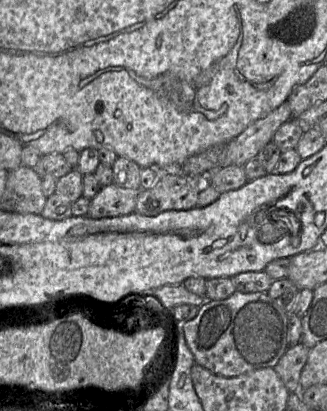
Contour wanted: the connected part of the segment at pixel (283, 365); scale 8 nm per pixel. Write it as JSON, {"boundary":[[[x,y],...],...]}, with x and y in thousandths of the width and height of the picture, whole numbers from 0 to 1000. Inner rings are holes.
{"boundary":[[[920,832],[890,839],[838,898],[887,956],[917,954],[917,915],[948,849]]]}

